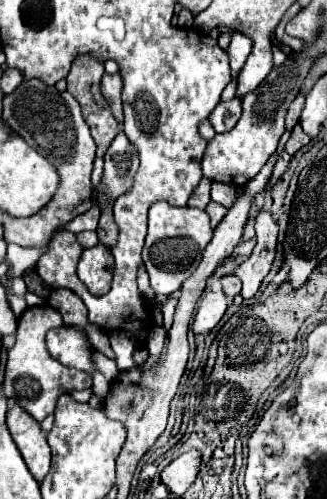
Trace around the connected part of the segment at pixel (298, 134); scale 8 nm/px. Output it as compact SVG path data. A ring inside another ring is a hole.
M297 125L297 127L293 127L289 141L285 143L285 151L287 151L289 155L293 155L297 149L305 147L309 141L311 141L311 137L301 129L301 125Z

